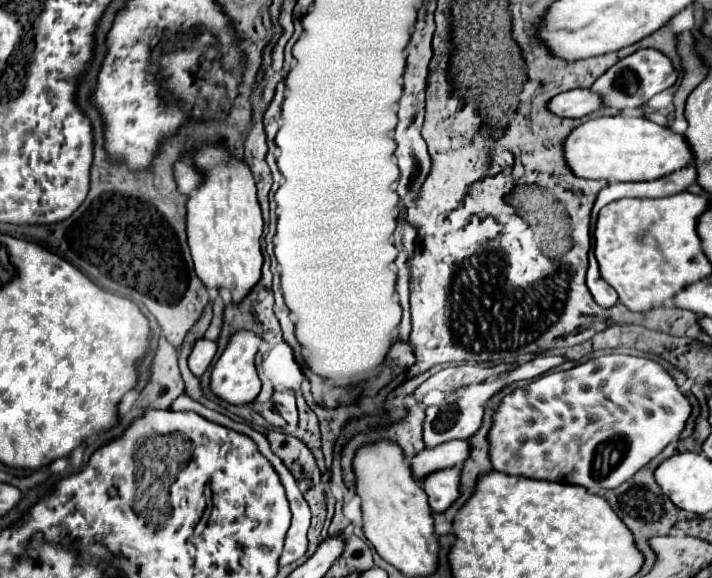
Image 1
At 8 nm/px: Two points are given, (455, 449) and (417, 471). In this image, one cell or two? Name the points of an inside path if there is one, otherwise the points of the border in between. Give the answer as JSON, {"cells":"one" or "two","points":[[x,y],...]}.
{"cells":"one","points":[[436,458]]}

